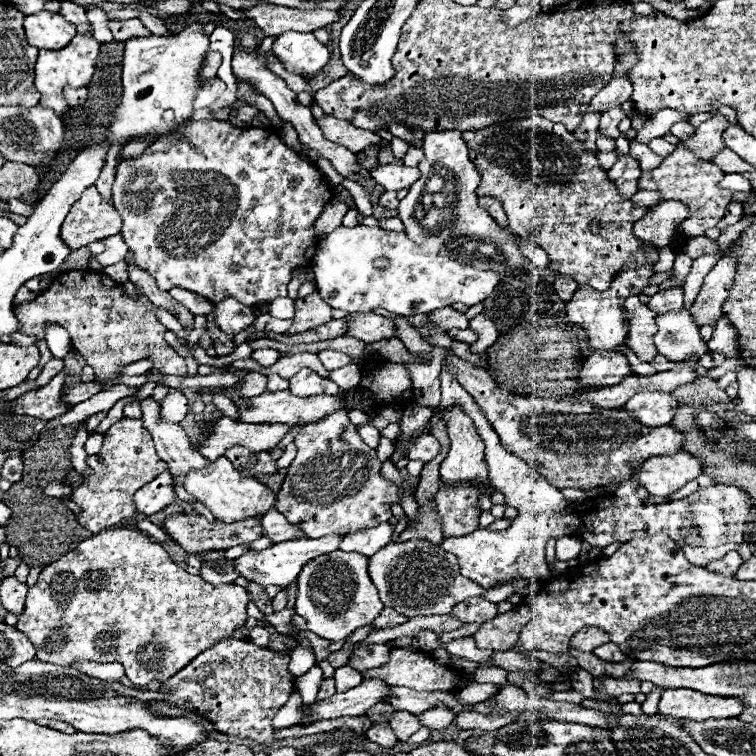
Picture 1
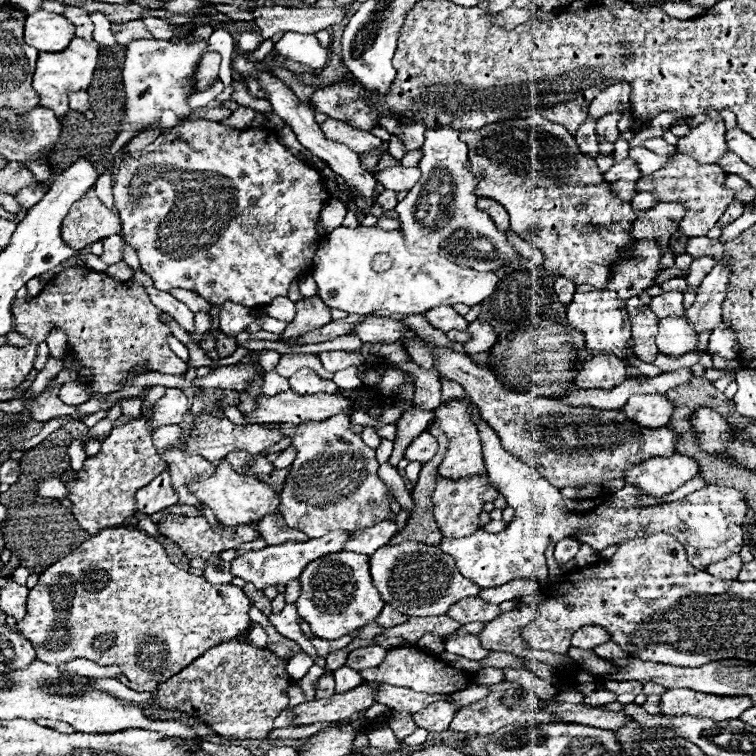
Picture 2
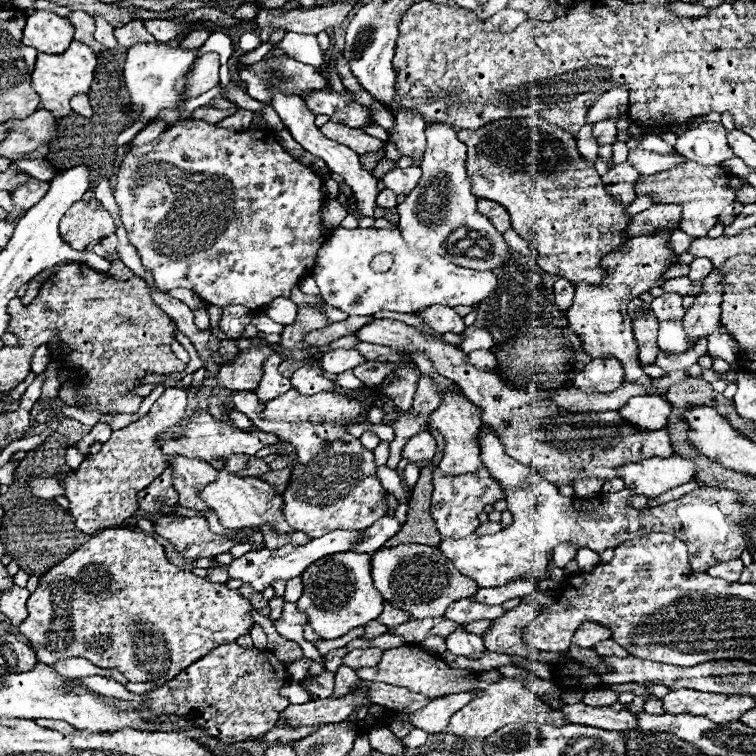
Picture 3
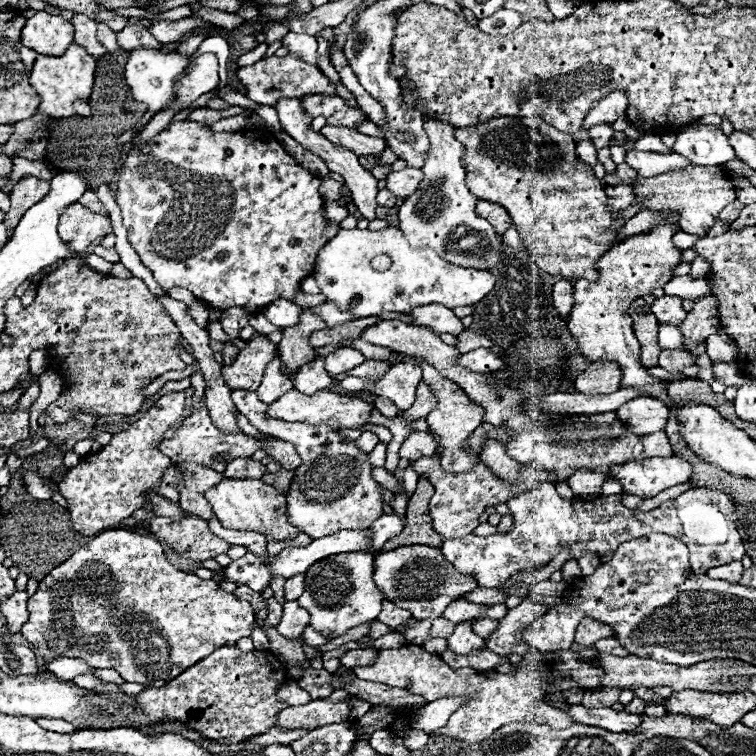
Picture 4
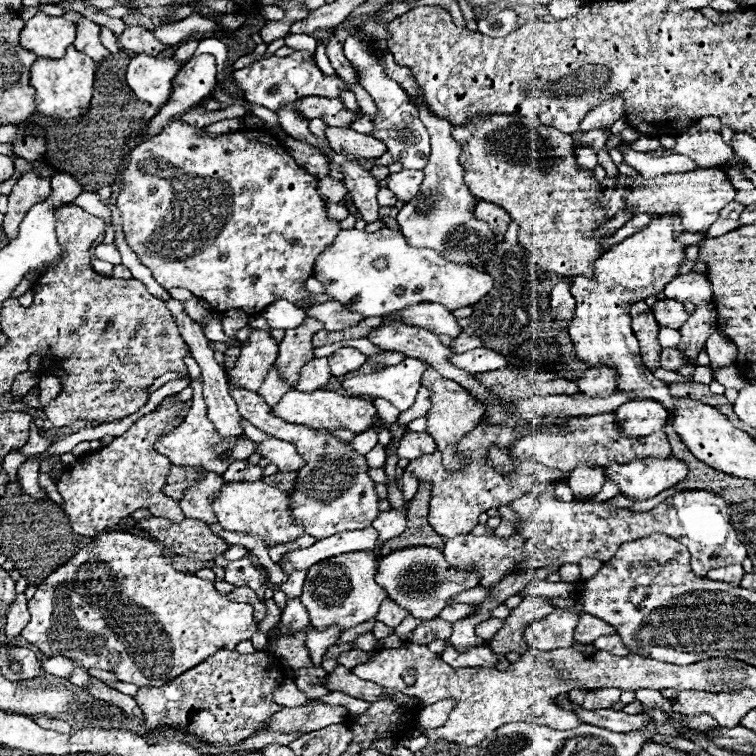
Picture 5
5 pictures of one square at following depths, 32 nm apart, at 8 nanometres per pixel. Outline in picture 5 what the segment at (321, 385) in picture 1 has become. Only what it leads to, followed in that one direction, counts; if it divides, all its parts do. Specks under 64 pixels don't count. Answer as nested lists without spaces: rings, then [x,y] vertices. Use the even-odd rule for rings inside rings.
[[[314,358],[308,364],[302,366],[300,378],[298,378],[298,390],[302,392],[314,392],[324,388],[330,382],[330,368],[328,368],[328,360],[326,358]]]

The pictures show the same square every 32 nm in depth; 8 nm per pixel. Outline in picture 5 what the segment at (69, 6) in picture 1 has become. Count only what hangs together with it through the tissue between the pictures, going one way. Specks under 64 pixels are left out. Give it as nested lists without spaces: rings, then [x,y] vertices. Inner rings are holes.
[[[82,18],[76,22],[78,24],[78,36],[74,40],[74,46],[80,52],[86,52],[86,56],[90,56],[96,64],[102,62],[106,56],[110,56],[110,52],[100,44],[100,26]]]

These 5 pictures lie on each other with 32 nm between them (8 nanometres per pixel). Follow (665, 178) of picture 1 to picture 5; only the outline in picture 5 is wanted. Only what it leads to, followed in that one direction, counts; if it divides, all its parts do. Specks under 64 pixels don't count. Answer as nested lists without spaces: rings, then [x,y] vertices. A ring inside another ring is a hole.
[[[700,168],[684,174],[664,174],[656,178],[630,178],[618,180],[618,188],[626,188],[626,210],[636,214],[662,214],[662,212],[682,212],[682,224],[686,232],[708,230],[718,218],[718,212],[734,200],[734,188],[726,180],[726,174],[718,168]]]

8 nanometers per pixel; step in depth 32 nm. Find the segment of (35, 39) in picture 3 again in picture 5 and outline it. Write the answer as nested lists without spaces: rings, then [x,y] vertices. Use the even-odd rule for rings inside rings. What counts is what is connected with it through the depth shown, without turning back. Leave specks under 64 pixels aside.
[[[38,12],[30,18],[20,34],[22,48],[34,52],[36,56],[46,56],[50,60],[58,60],[64,56],[66,48],[76,38],[76,24],[62,16],[48,16]]]

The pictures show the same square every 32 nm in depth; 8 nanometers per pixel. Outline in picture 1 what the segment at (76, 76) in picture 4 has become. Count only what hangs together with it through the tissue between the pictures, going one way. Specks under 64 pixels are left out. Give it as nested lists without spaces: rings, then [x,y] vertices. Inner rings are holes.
[[[74,36],[72,42],[62,48],[62,50],[40,50],[38,62],[36,62],[36,76],[34,76],[34,86],[36,90],[42,94],[40,104],[46,108],[52,108],[54,112],[58,112],[58,116],[62,116],[68,110],[66,98],[64,98],[64,88],[72,86],[72,88],[82,88],[90,84],[90,78],[94,74],[94,66],[96,66],[96,56],[98,56],[98,42],[94,38],[86,38],[86,36]]]

